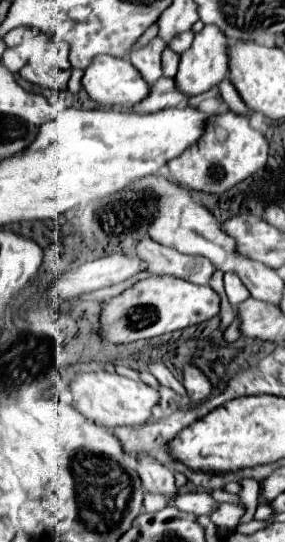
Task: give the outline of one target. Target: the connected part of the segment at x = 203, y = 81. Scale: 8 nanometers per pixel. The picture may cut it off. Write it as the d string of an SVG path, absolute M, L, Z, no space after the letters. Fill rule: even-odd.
M205 25L201 33L195 35L193 45L181 55L181 63L179 63L179 73L175 77L175 85L183 95L201 95L205 91L209 91L211 87L215 87L217 83L221 83L227 77L227 57L225 57L225 49L227 49L227 39L221 33L221 29L217 29L215 25Z

